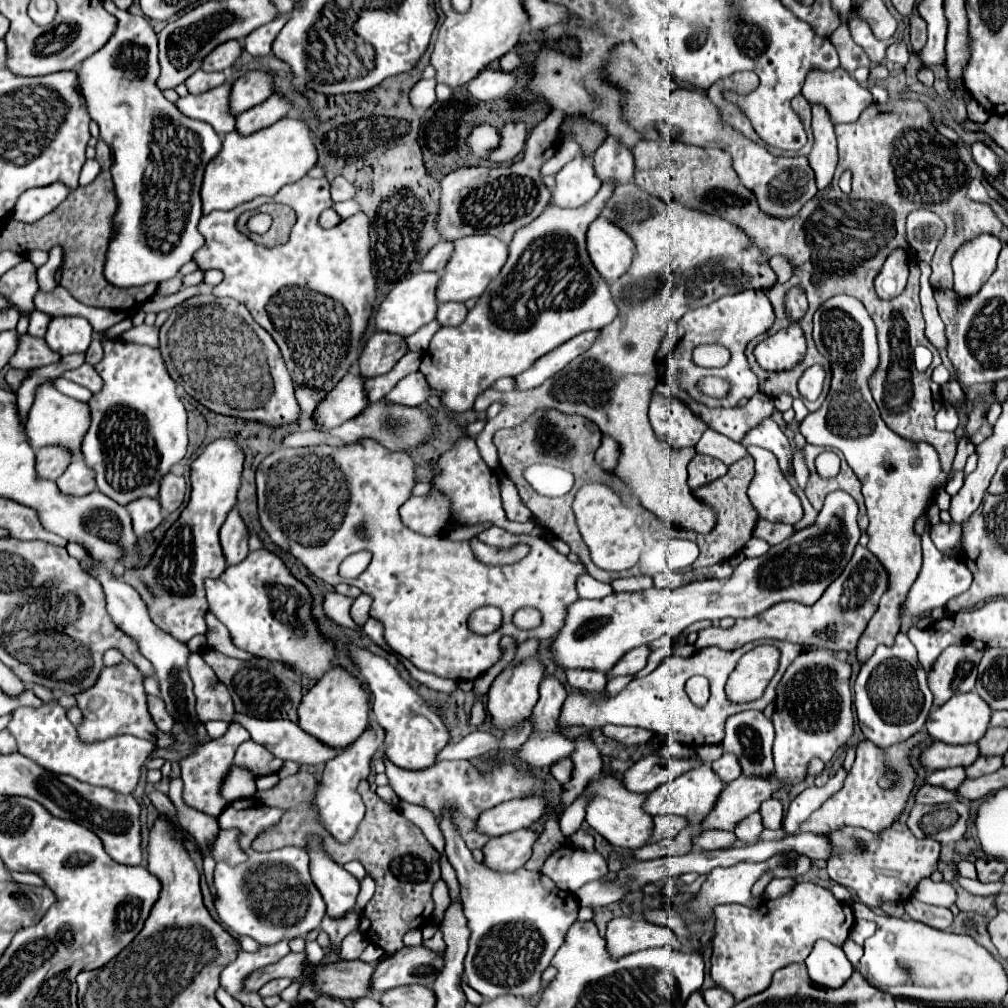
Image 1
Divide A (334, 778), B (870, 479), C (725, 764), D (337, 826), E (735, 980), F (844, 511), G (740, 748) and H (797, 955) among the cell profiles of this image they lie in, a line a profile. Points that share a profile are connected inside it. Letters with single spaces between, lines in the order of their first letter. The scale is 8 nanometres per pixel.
A D
B
C
E H
F
G

